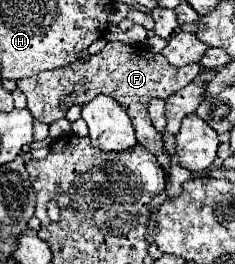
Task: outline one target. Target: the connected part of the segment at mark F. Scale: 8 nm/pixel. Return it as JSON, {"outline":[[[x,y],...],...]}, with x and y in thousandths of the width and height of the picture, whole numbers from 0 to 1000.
{"outline":[[[460,159],[434,197],[383,212],[366,235],[323,227],[315,242],[213,273],[179,273],[128,295],[77,303],[77,333],[119,371],[119,417],[136,439],[170,462],[221,470],[281,439],[289,409],[315,394],[374,394],[417,356],[477,364],[494,386],[511,386],[545,439],[562,447],[562,477],[579,492],[587,545],[604,545],[621,568],[664,583],[698,644],[723,644],[723,614],[706,606],[706,583],[689,576],[698,530],[681,508],[655,508],[647,462],[630,447],[630,386],[647,371],[706,379],[715,364],[749,356],[766,333],[783,333],[809,303],[826,303],[851,280],[851,242],[800,242],[800,250],[732,250],[689,205],[655,205],[630,189],[621,167],[528,167],[528,159]]]}

